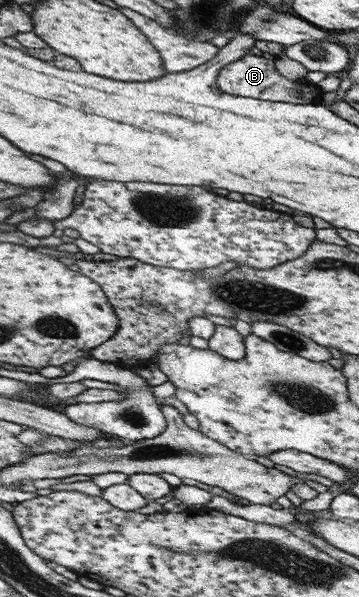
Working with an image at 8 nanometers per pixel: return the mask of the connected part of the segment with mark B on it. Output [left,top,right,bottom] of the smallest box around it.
[218,53,323,105]

